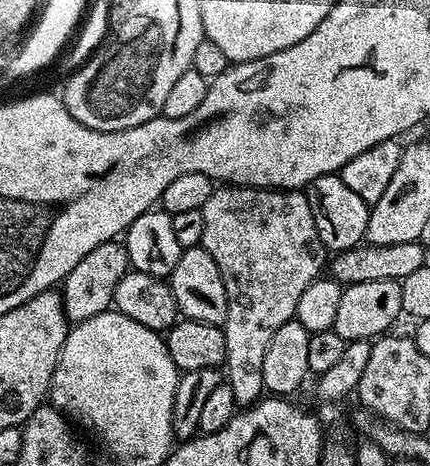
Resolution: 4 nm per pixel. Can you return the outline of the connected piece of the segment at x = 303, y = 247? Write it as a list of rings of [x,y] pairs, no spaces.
[[[226,184],[215,187],[201,212],[204,216],[204,236],[200,244],[216,261],[224,280],[224,292],[228,292],[228,316],[222,326],[226,337],[224,380],[232,388],[238,407],[245,408],[261,402],[267,393],[264,356],[268,352],[268,343],[280,324],[288,324],[294,318],[296,304],[300,304],[304,288],[319,277],[321,266],[323,269],[326,249],[318,236],[314,216],[303,191]]]

